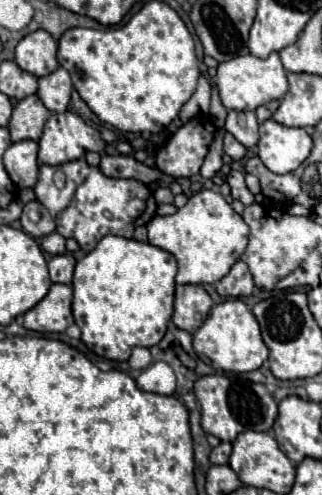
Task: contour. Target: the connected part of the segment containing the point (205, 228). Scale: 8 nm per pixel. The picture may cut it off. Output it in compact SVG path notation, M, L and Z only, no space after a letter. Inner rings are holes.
M209 189L191 195L173 215L153 217L147 223L147 231L151 245L169 251L177 259L177 283L217 283L229 273L249 241L249 229L243 217L237 215L219 193Z

